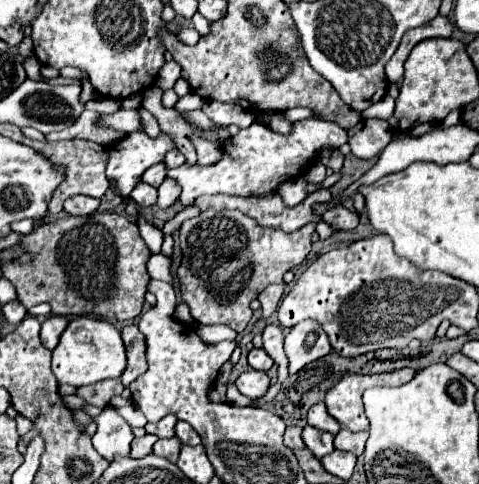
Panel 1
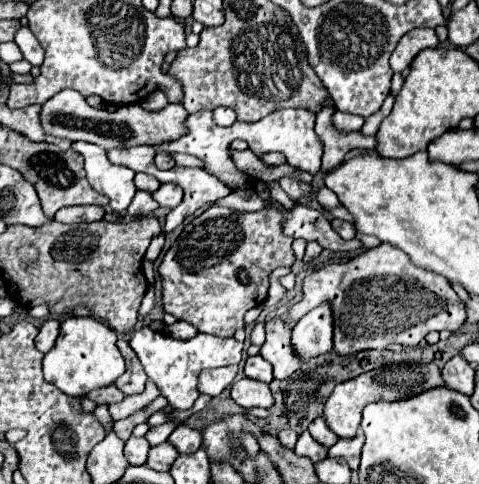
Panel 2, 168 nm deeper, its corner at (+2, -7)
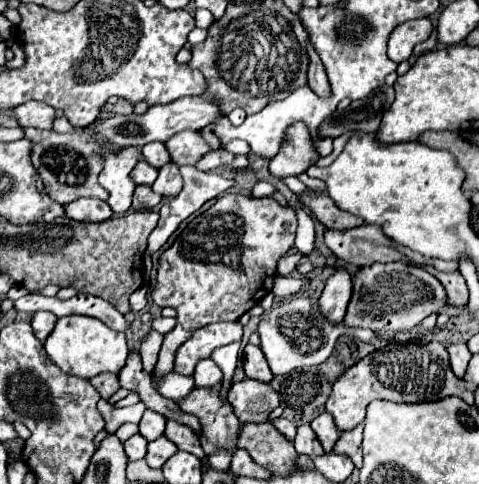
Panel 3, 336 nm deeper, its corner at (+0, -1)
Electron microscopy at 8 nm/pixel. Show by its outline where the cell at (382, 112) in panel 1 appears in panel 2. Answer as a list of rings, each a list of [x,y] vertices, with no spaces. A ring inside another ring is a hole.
[[[336,110],[332,122],[334,122],[334,126],[340,128],[340,130],[352,130],[352,132],[356,132],[356,130],[362,128],[364,118],[354,116],[354,114],[344,114],[344,112],[338,112],[338,110]]]

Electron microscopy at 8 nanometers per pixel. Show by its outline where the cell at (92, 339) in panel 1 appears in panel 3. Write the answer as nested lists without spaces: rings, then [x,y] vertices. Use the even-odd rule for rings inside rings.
[[[64,316],[56,322],[52,334],[44,342],[44,350],[48,358],[70,376],[78,378],[94,378],[102,372],[120,372],[126,358],[128,358],[128,346],[124,332],[116,332],[108,328],[98,318],[90,316]]]

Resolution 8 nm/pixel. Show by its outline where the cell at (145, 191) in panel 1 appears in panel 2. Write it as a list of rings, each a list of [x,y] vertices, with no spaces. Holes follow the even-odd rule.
[[[136,192],[136,196],[132,198],[130,206],[128,206],[128,214],[138,218],[138,216],[146,216],[152,214],[158,208],[158,202],[152,198],[152,194],[148,192]]]

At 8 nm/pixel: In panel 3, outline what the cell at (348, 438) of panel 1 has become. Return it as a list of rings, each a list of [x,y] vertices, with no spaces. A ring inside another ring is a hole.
[[[362,424],[356,426],[354,430],[348,430],[348,432],[342,432],[336,446],[334,446],[334,452],[336,454],[344,454],[344,456],[350,456],[354,466],[360,468],[362,466]]]

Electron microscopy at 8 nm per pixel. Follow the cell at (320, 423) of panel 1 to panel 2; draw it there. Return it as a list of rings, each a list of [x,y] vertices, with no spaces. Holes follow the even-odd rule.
[[[316,418],[316,420],[308,426],[308,432],[312,434],[312,438],[314,438],[316,442],[320,442],[320,444],[326,446],[326,448],[330,448],[330,446],[334,446],[334,444],[338,442],[338,436],[326,426],[324,418]]]

